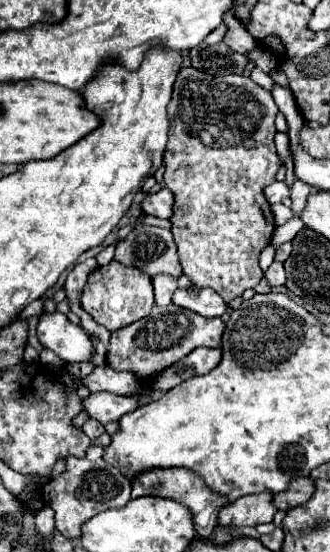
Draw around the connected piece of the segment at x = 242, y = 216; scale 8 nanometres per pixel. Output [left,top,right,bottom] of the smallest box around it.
[164,66,280,302]

